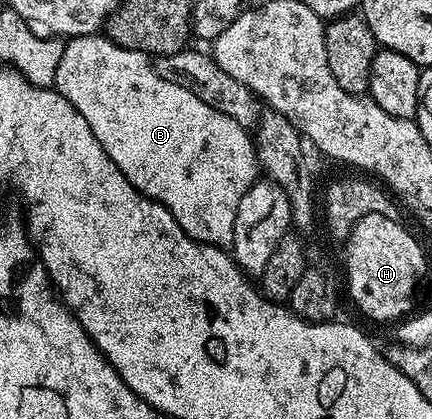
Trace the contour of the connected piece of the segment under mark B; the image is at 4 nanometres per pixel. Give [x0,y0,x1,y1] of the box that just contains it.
[54,35,258,250]

